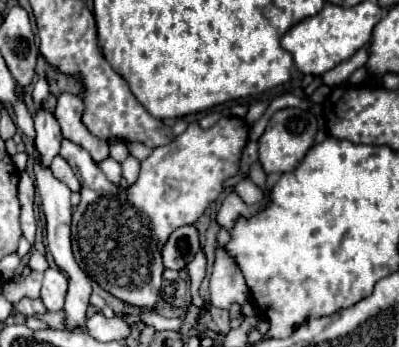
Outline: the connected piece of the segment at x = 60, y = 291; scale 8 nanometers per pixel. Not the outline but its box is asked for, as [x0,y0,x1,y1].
[41,267,67,311]

